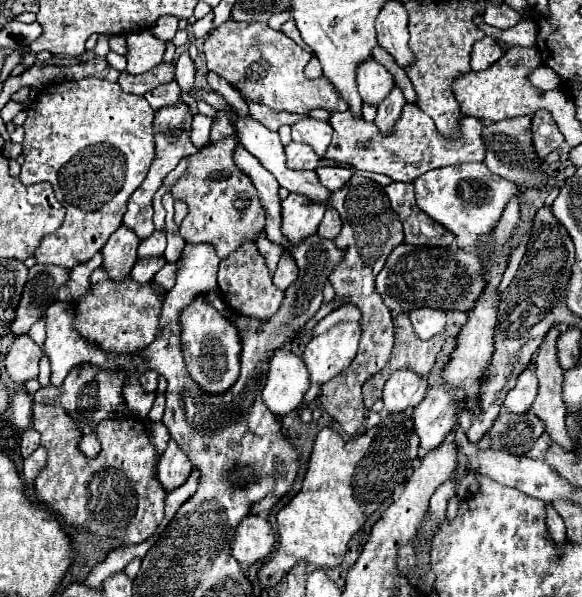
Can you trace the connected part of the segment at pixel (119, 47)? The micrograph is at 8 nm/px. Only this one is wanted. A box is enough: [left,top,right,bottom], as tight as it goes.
[108,36,128,56]

